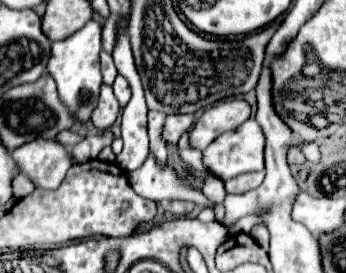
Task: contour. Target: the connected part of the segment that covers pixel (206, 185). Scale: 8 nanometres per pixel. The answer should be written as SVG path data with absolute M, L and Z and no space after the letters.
M211 173L204 175L202 191L211 202L216 204L223 203L226 197L224 182L221 182L221 179Z

